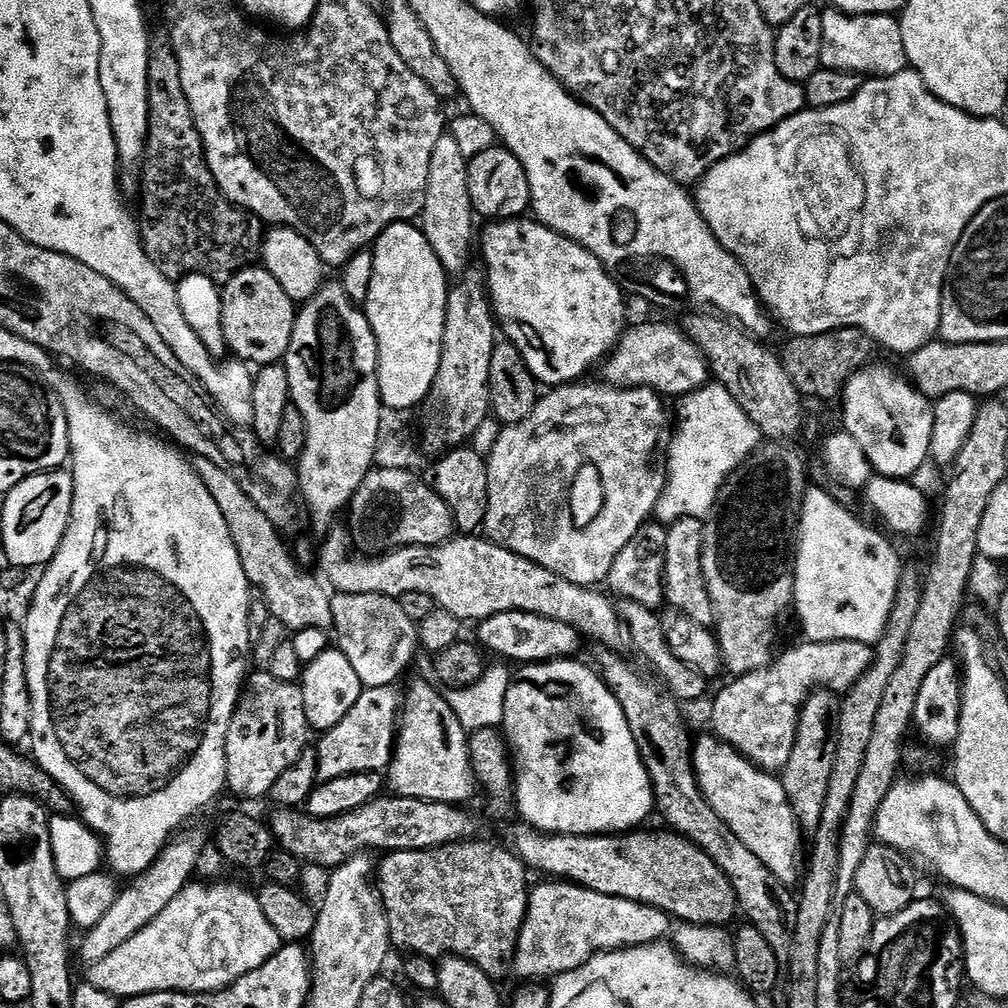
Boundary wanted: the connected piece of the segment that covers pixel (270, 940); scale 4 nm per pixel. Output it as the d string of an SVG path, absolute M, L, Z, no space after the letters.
M189 882L149 925L134 934L118 950L111 951L110 954L106 955L106 958L102 958L98 963L91 965L87 969L88 976L86 976L86 980L87 983L97 988L98 991L106 991L117 998L141 996L142 994L150 994L151 992L219 992L222 988L232 987L232 984L238 978L242 978L246 974L258 970L258 966L265 964L281 947L282 941L278 930L274 930L274 926L270 926L266 914L262 914L260 897L255 891L247 892L246 889L235 888L232 884L196 884L196 882Z

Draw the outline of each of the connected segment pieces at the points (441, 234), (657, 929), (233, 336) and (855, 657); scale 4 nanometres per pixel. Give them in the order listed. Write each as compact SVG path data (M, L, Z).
M451 134L438 138L438 146L434 146L434 154L430 158L430 187L426 190L422 231L426 242L430 242L438 262L442 262L445 272L449 274L455 274L456 271L459 273L472 252L474 209L467 191L461 190L462 186L468 183L468 162L469 159L463 156L461 147Z
M555 878L549 879L548 884L540 884L531 889L528 894L528 913L524 919L524 925L520 928L520 937L516 940L516 954L510 961L511 971L517 972L521 977L519 978L524 982L544 982L549 978L555 978L561 976L564 972L574 970L578 966L582 966L584 963L596 955L597 952L616 952L619 948L636 948L640 944L654 944L665 939L664 936L671 930L673 921L670 919L667 912L658 910L657 908L649 908L647 906L637 906L633 900L623 900L617 896L607 896L606 894L598 894L594 890L586 890L582 886L573 884L571 882L561 882Z
M249 266L237 272L222 288L222 326L227 351L233 352L237 361L252 366L283 361L294 334L297 311L297 305L267 268Z
M849 640L813 644L800 642L797 648L786 649L781 656L779 653L768 667L729 679L729 684L717 694L716 701L712 704L711 735L735 748L741 756L751 760L763 772L783 773L786 762L790 758L790 750L794 748L800 707L817 690L827 690L837 694L847 692L854 686L854 682L858 682L858 678L862 678L862 674L866 674L866 670L872 665L873 655L873 649L862 642Z

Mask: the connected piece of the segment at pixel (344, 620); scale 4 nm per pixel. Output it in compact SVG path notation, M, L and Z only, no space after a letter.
M336 592L332 596L332 628L334 640L340 652L350 658L361 685L364 688L377 688L387 684L396 684L399 676L408 668L412 655L418 652L418 624L402 610L399 599L382 594L346 594Z

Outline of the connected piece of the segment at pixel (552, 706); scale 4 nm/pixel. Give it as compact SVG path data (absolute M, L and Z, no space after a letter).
M579 659L546 660L543 664L525 664L511 677L511 684L505 694L504 720L502 732L510 749L510 760L514 765L514 801L520 811L519 819L539 832L555 832L556 835L574 834L575 836L599 836L601 834L623 834L639 829L640 824L654 812L652 783L648 778L638 746L634 742L634 734L630 734L630 726L622 710L618 698L604 685L599 671L579 664Z

